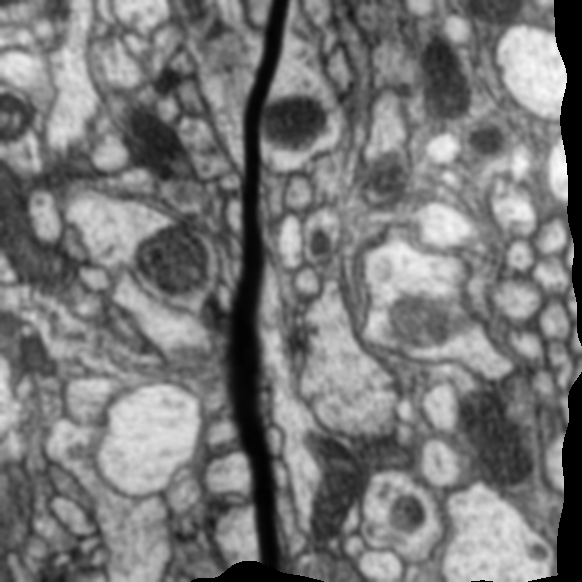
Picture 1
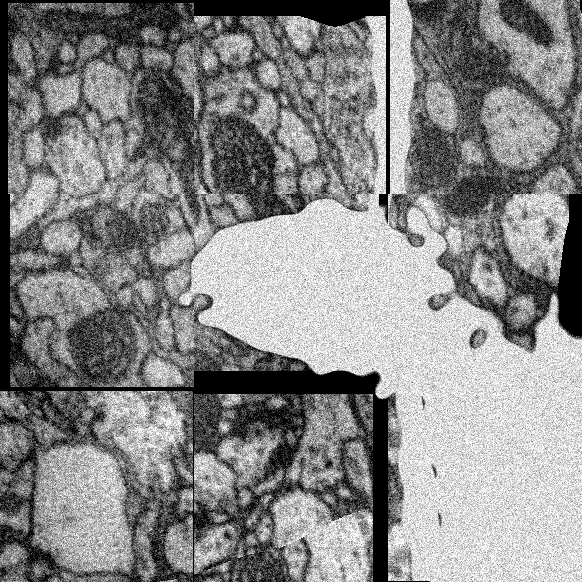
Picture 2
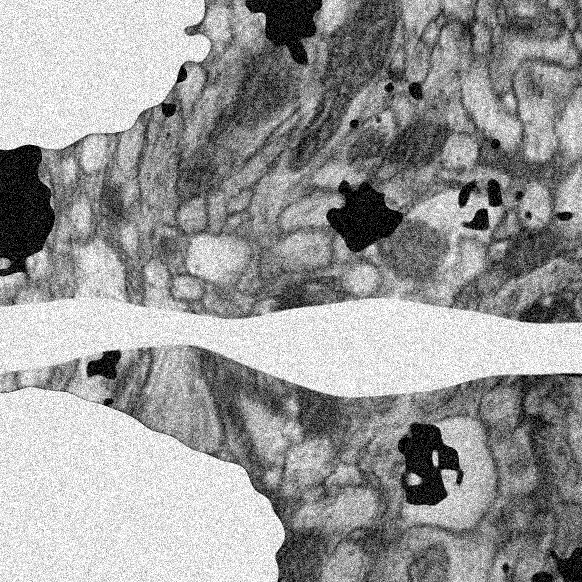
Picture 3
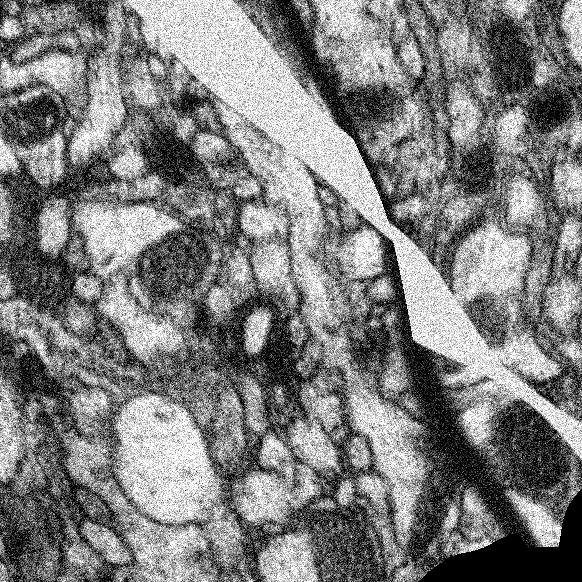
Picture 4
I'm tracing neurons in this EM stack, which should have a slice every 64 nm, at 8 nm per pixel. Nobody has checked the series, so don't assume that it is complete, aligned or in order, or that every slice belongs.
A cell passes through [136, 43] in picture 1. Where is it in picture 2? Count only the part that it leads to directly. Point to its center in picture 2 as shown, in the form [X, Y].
[94, 123]

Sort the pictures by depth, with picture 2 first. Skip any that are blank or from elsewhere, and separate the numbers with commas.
2, 3, 4, 1

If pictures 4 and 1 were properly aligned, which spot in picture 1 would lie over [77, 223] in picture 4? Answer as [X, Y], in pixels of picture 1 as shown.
[70, 216]

